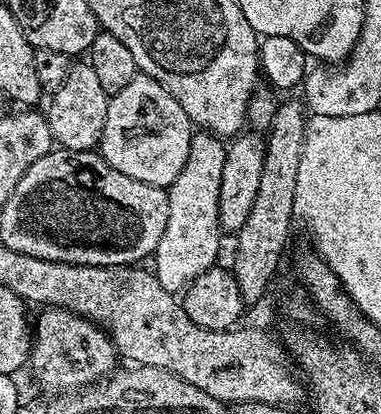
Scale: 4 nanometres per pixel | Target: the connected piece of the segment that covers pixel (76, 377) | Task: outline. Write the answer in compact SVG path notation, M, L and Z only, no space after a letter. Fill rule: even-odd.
M51 307L34 319L34 342L30 356L30 367L40 371L40 375L52 387L72 387L68 389L83 389L91 384L101 382L117 370L118 354L112 344L112 339L99 323L92 323L86 317L75 315L65 307Z

